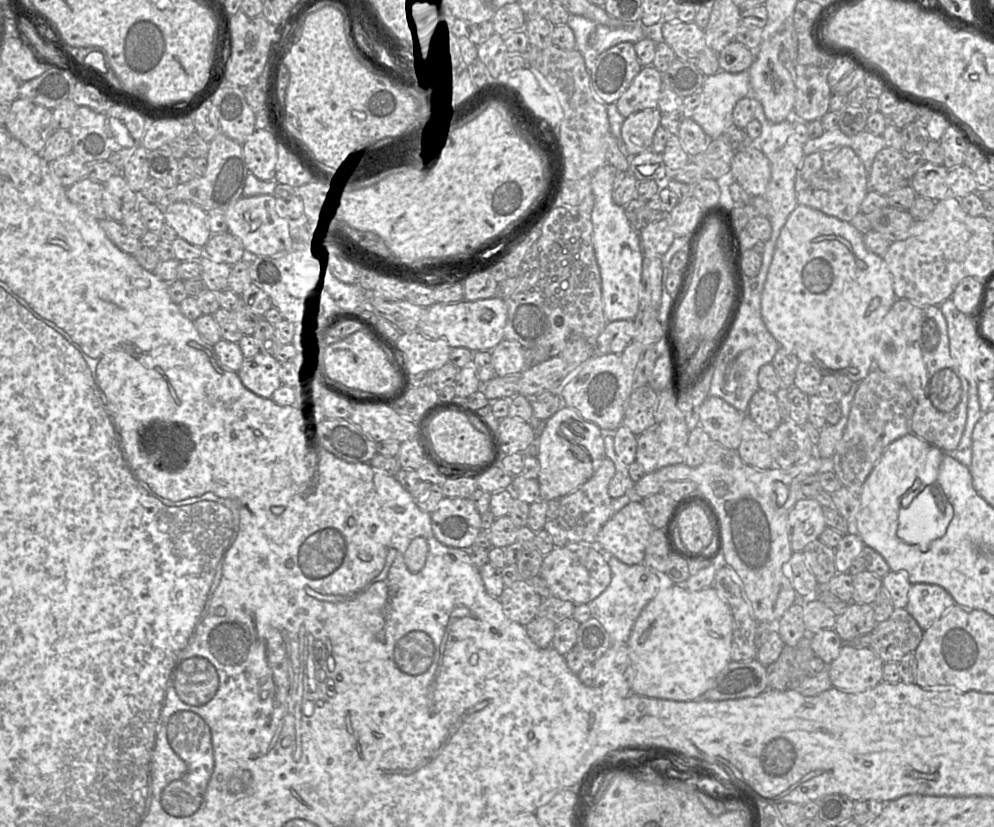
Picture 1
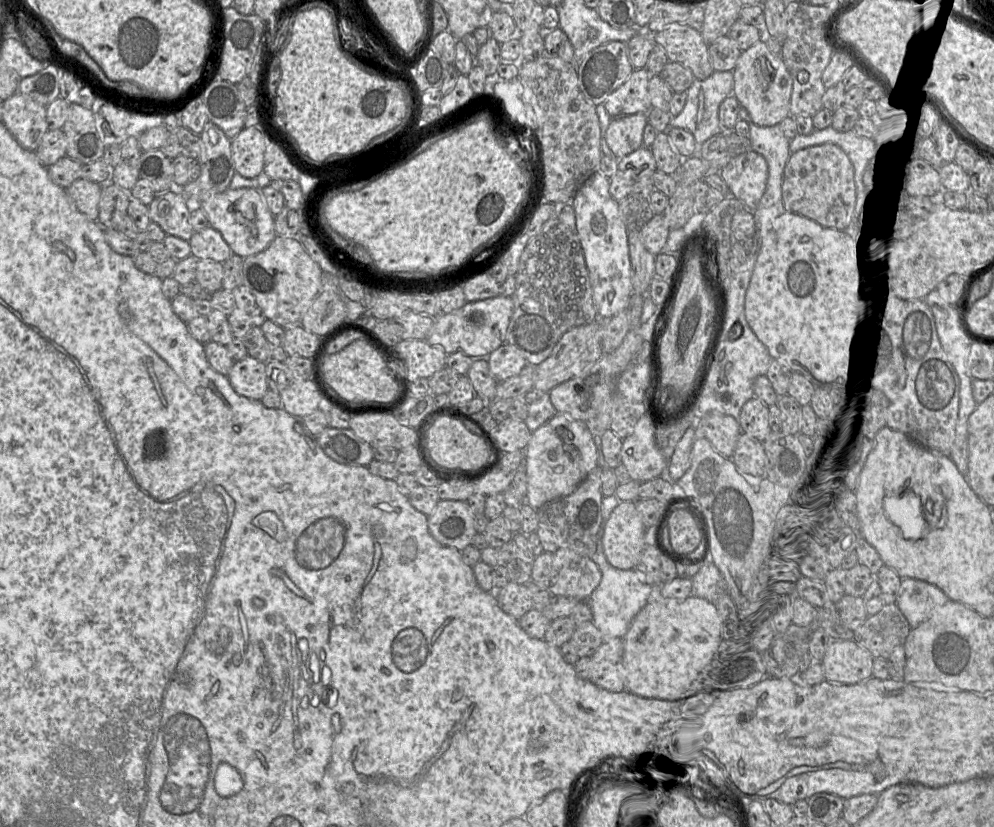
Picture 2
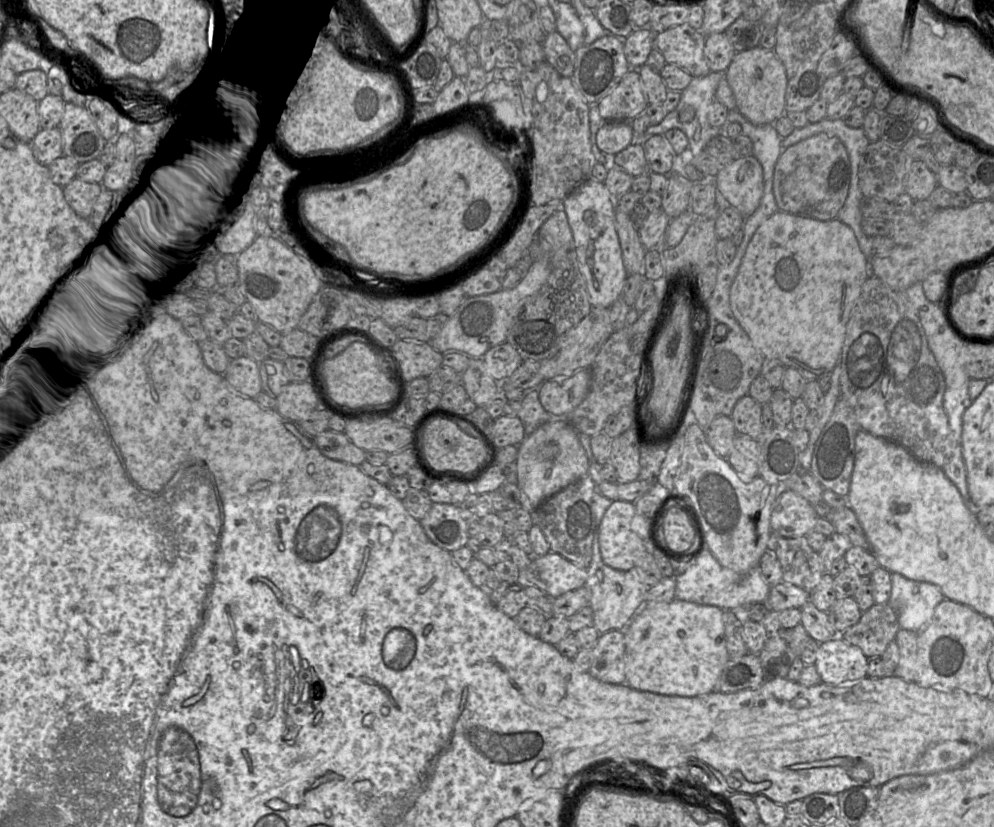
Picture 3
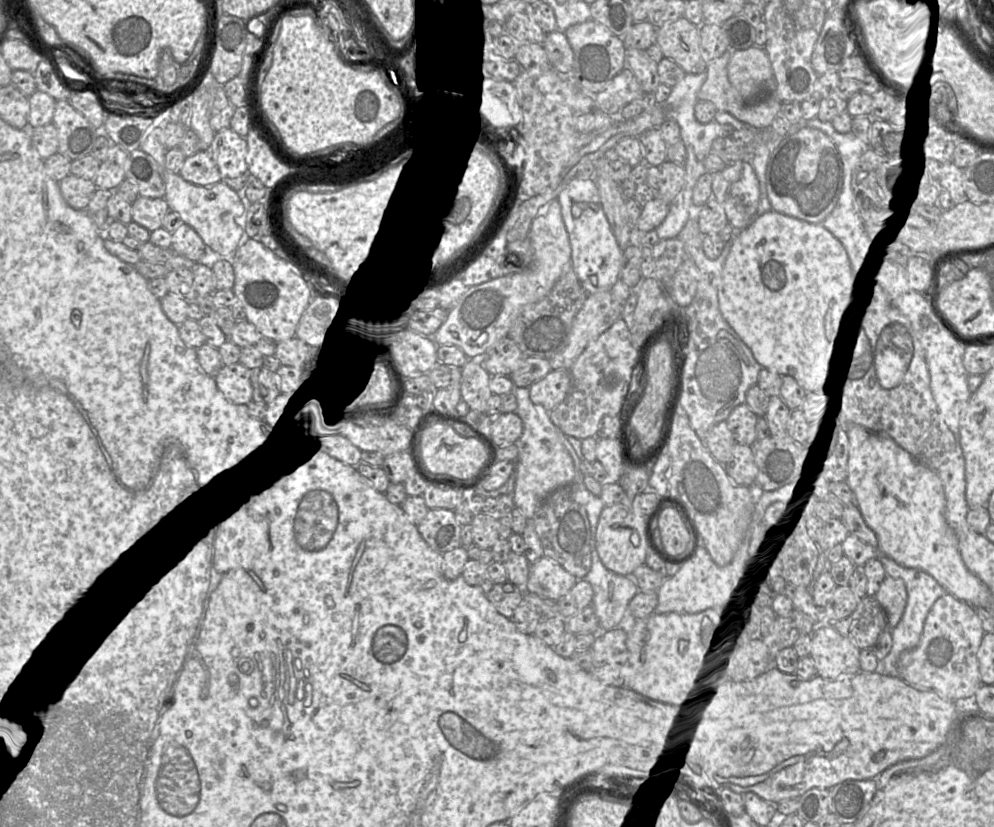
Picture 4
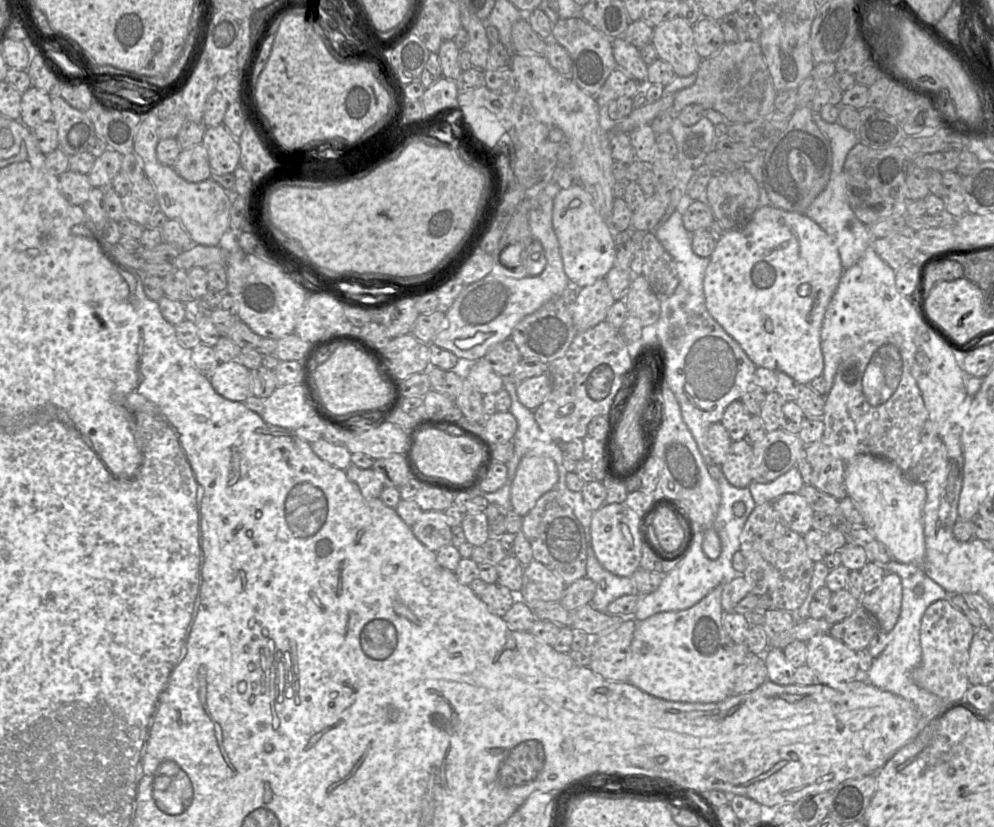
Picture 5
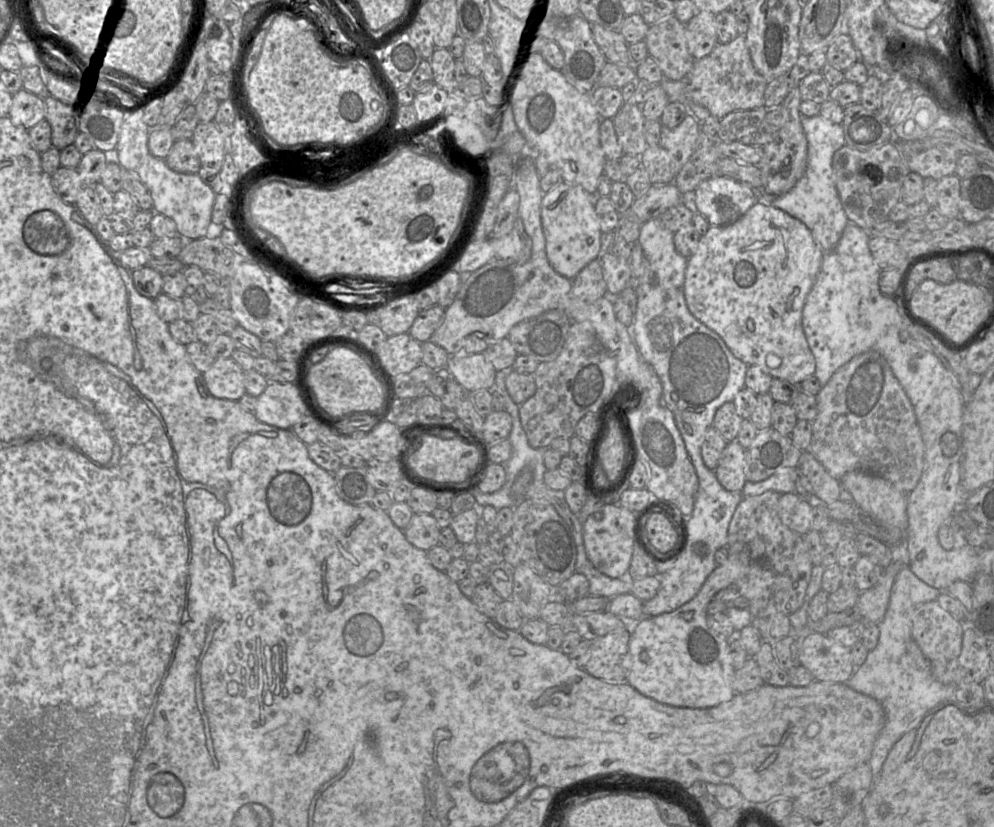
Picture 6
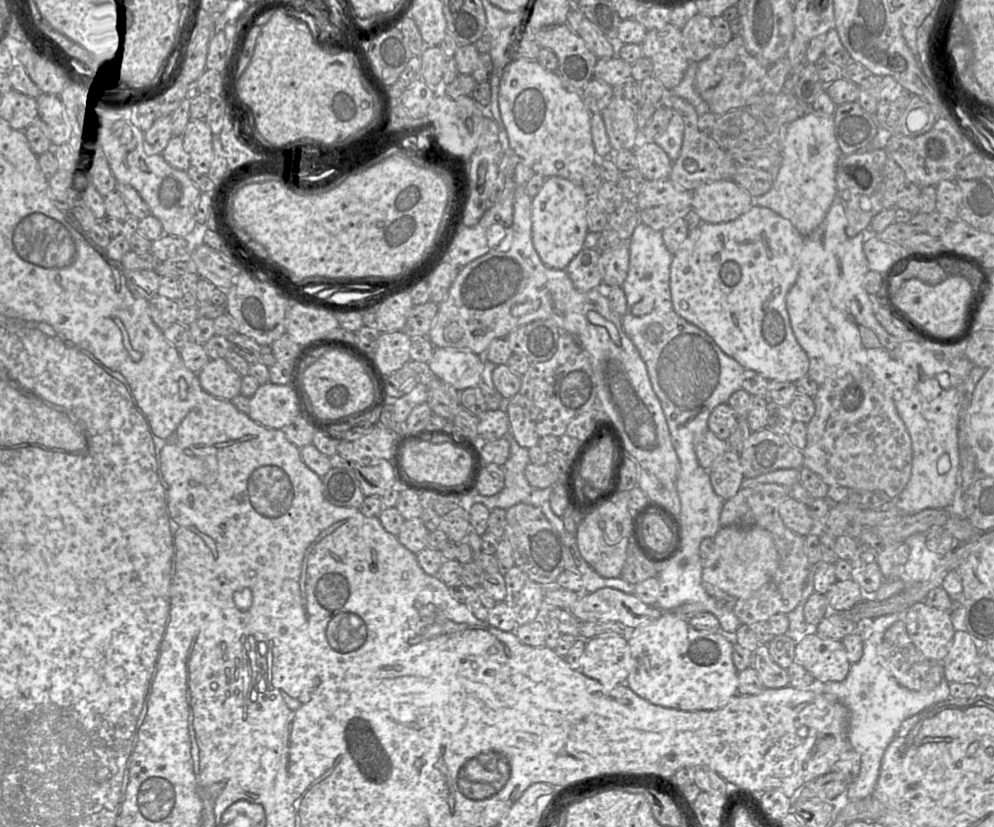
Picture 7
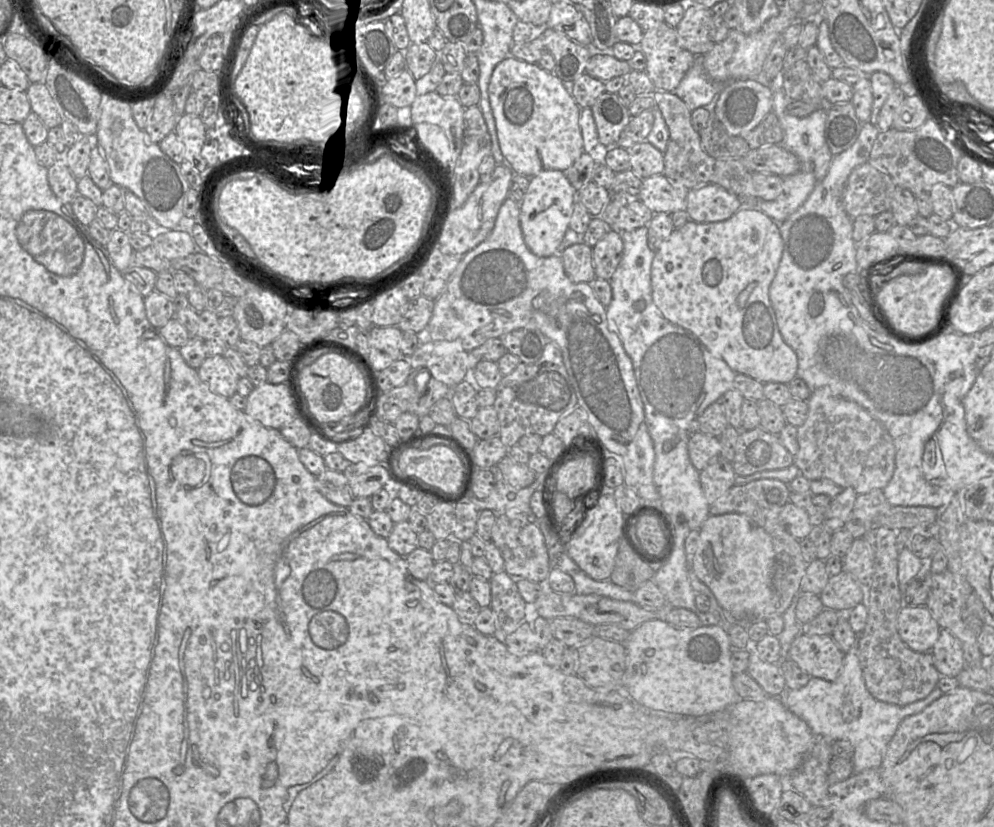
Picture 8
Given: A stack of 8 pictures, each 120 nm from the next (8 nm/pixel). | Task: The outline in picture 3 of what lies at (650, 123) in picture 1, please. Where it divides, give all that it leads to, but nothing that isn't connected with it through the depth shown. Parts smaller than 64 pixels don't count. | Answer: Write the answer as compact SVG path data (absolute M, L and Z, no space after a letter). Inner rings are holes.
M606 121L596 134L596 145L604 153L614 156L634 142L630 121Z

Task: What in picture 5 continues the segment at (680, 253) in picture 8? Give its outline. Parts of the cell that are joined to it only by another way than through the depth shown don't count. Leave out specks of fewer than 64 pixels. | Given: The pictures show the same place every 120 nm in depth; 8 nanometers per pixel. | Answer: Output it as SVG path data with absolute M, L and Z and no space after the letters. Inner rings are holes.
M771 205L759 207L744 225L718 238L703 278L706 308L757 367L784 372L798 383L809 385L823 373L821 325L843 271L832 238L804 213Z

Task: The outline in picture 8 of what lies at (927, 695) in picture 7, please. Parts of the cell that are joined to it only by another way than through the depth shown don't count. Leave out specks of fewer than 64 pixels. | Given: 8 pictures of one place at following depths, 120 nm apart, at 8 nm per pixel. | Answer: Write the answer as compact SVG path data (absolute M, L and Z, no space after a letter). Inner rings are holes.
M855 645L845 654L839 675L834 681L811 677L804 687L786 688L778 697L789 711L806 722L815 736L848 740L854 749L854 773L860 773L869 768L880 768L887 746L901 721L920 713L943 694L936 687L925 698L903 706L877 700L866 688Z

